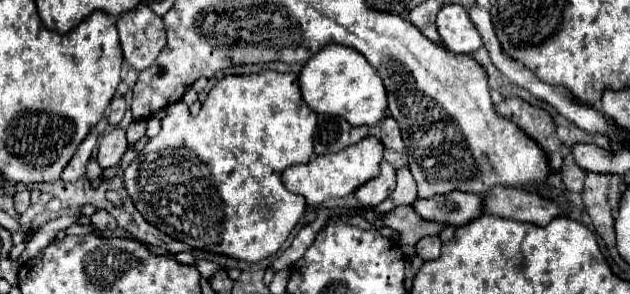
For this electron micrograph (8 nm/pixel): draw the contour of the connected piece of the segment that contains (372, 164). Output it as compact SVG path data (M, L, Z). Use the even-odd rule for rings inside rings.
M365 137L363 141L333 153L333 155L315 155L309 163L305 165L291 165L281 173L283 185L297 195L303 195L309 207L321 205L327 199L333 197L345 197L355 193L365 181L373 179L379 173L379 165L383 159L383 145L375 137Z

